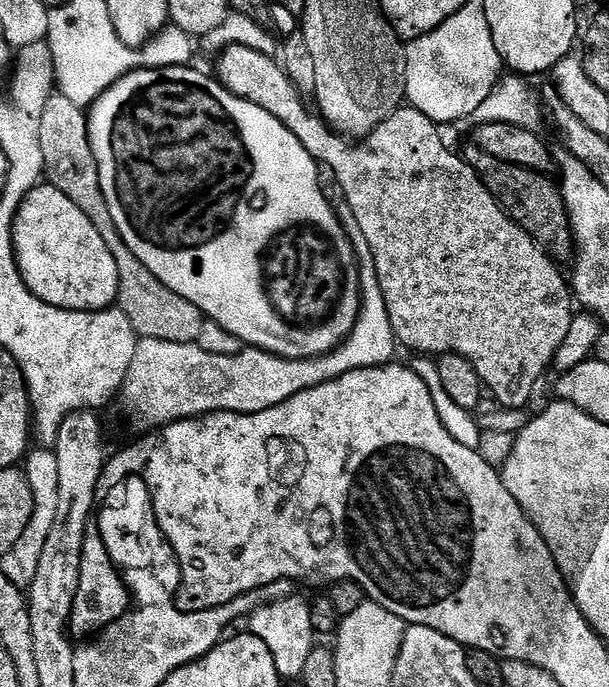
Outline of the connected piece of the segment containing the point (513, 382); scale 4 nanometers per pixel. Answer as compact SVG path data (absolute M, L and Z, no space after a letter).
M237 44L223 49L219 53L218 59L220 61L216 64L217 73L215 72L215 75L226 90L230 90L238 98L254 102L254 106L258 106L269 112L274 118L278 118L278 122L282 122L282 126L290 129L298 138L298 142L302 142L302 146L311 154L317 165L323 166L325 169L328 167L336 175L336 180L340 183L341 190L344 191L343 203L348 204L350 210L354 210L354 218L358 218L358 226L362 226L362 234L370 246L370 254L374 254L374 266L378 270L382 298L386 298L386 310L390 310L390 326L394 326L397 341L403 347L405 344L406 347L413 348L416 354L427 354L432 358L446 356L450 352L466 358L474 366L474 370L478 370L478 378L490 396L497 400L495 403L499 407L523 409L527 405L527 400L531 398L536 383L543 378L544 371L553 367L558 346L562 346L562 342L566 342L566 334L570 334L570 322L574 315L574 309L572 309L572 304L574 308L574 296L570 291L570 284L565 273L563 276L556 269L559 268L557 261L545 254L536 245L534 238L530 238L530 234L526 234L526 230L522 230L522 226L518 226L504 213L504 209L490 194L490 190L481 180L480 175L464 161L463 155L456 153L455 156L448 149L447 142L440 137L441 129L433 120L426 118L426 114L422 114L416 108L401 106L393 116L386 118L386 122L378 125L369 136L353 143L349 137L333 132L324 121L323 116L317 114L311 107L309 107L310 109L304 108L306 100L295 88L291 78L284 72L284 65L279 59L273 58L269 53L250 50L246 46L238 46Z

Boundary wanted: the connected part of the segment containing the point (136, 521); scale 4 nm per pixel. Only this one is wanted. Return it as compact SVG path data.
M139 475L118 482L98 504L100 537L112 563L122 573L131 599L139 607L171 605L179 591L181 566L172 544L164 537L154 514L146 482Z

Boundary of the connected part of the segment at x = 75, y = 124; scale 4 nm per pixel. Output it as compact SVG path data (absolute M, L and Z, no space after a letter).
M53 94L46 102L40 123L40 141L42 142L42 162L47 183L53 184L90 222L94 222L94 230L102 234L102 242L114 254L119 276L119 294L117 307L123 310L136 333L142 338L158 338L159 341L182 342L195 344L206 321L202 313L192 302L181 295L174 294L164 283L158 281L154 274L143 266L118 234L118 226L114 226L114 218L110 215L110 206L106 206L106 194L102 194L102 182L98 174L98 162L94 158L94 150L88 137L88 118L85 109L74 106L70 98Z

